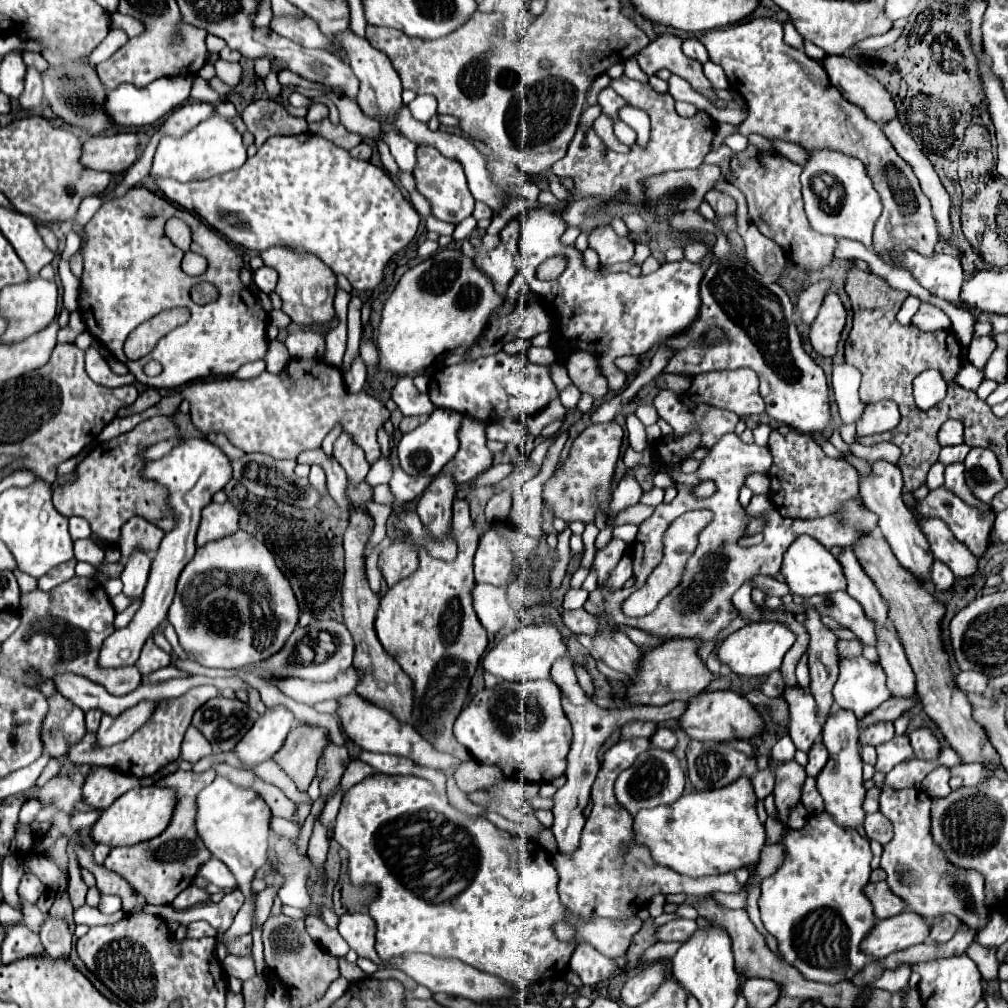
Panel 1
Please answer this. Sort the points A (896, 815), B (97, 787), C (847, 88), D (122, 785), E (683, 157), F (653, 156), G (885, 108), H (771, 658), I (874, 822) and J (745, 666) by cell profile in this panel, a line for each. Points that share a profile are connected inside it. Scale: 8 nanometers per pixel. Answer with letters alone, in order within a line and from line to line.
A
B D
C G
E F
H J
I

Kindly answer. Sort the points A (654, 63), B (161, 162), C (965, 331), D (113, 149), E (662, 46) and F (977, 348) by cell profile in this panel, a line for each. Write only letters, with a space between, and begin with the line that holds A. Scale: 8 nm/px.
A E
B
C
D
F

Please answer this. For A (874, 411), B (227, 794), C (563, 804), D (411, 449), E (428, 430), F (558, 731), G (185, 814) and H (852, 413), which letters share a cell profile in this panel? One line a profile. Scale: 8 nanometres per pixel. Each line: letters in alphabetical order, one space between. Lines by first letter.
A
B
C
D E
F
G
H

